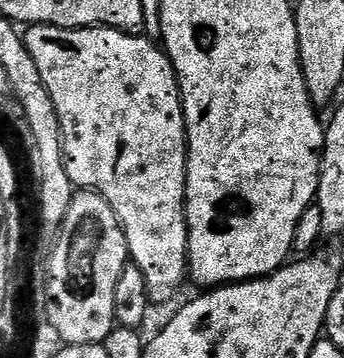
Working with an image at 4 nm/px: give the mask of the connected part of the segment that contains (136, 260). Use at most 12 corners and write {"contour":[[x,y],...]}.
{"contour":[[34,25],[67,175],[105,197],[151,304],[188,279],[169,55]]}

